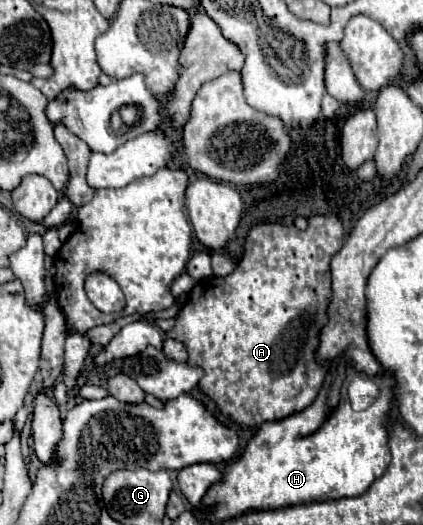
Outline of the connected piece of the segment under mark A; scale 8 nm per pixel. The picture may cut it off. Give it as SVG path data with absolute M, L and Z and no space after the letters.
M337 214L331 216L311 216L309 218L309 228L307 230L297 230L295 226L255 226L251 228L249 236L247 236L247 244L245 244L245 252L243 258L237 262L235 270L227 276L211 276L205 278L201 282L197 282L193 286L193 290L189 292L187 302L181 306L181 310L175 316L175 326L165 332L167 338L175 338L179 342L183 342L189 350L189 364L191 366L201 366L203 368L203 378L199 380L199 388L201 392L205 392L219 408L223 414L231 416L237 424L241 426L261 426L263 422L273 422L273 420L281 420L285 416L291 416L295 412L305 410L317 396L325 374L327 374L327 366L323 366L317 360L317 348L319 348L319 334L323 330L323 326L327 324L327 306L333 298L333 290L331 290L331 272L329 272L329 262L333 258L333 254L337 254L343 246L343 222Z

